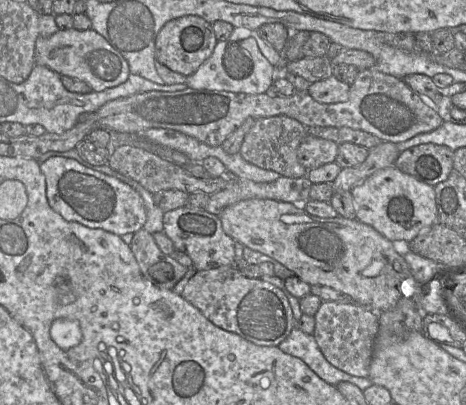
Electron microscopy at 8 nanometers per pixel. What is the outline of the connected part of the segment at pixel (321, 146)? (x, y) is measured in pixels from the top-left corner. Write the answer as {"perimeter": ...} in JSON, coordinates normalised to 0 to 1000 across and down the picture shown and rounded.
{"perimeter":[[[661,331],[639,363],[637,390],[663,422],[719,400],[723,378],[725,358],[719,351]]]}

